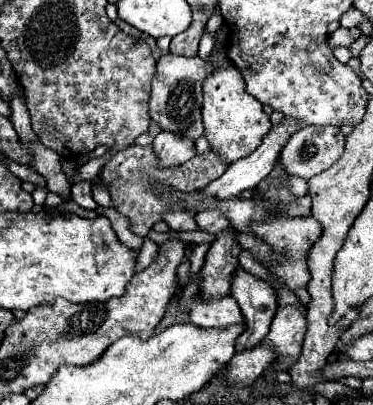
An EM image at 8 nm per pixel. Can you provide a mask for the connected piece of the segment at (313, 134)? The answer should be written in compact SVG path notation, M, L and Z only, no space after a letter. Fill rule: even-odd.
M309 125L297 131L279 155L279 165L285 173L311 179L331 167L343 153L345 135L339 127Z

